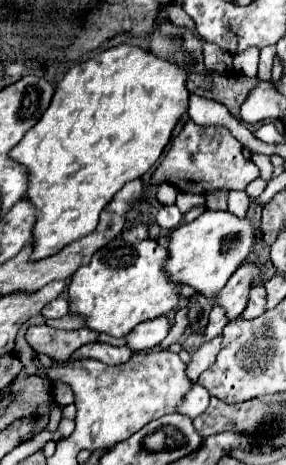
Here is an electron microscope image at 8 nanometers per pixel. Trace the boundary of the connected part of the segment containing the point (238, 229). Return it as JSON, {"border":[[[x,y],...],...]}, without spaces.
{"border":[[[206,210],[194,222],[182,224],[172,232],[168,244],[170,260],[166,264],[166,270],[174,282],[196,288],[197,292],[211,302],[254,250],[254,244],[258,240],[256,232],[256,226],[248,218],[238,218],[228,210]]]}

